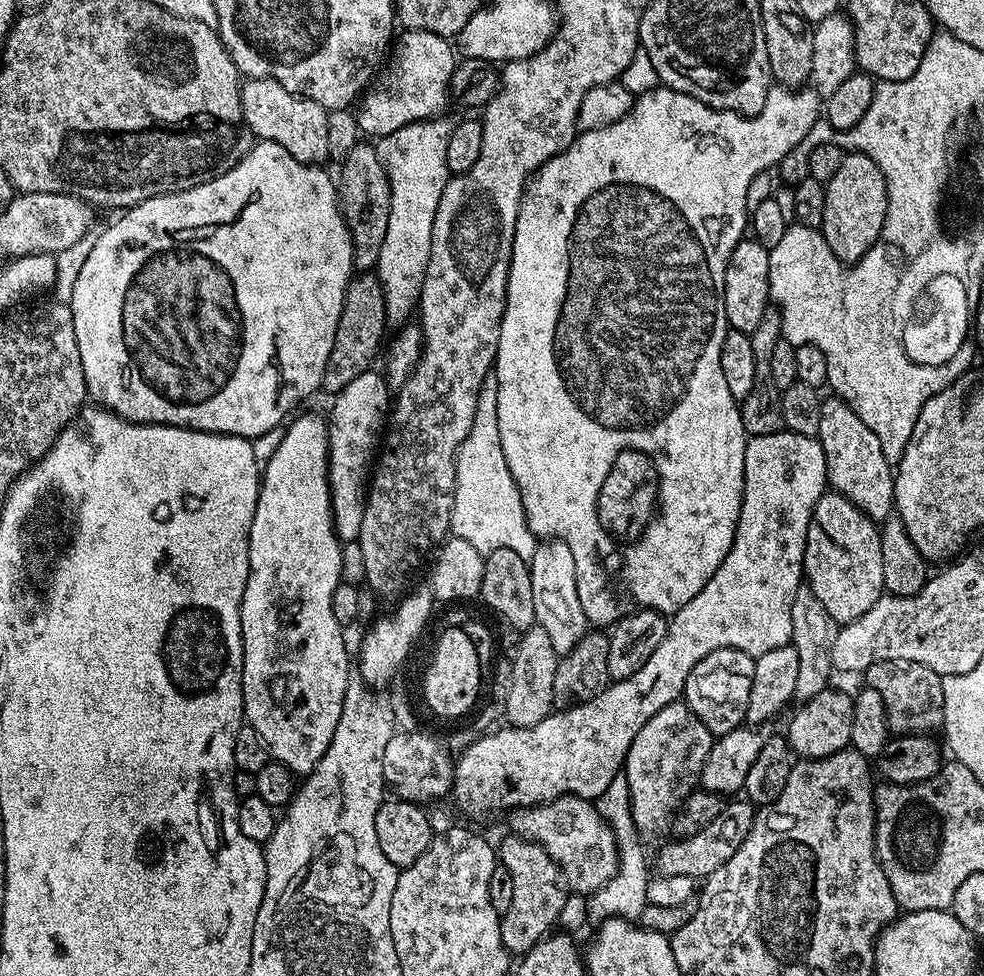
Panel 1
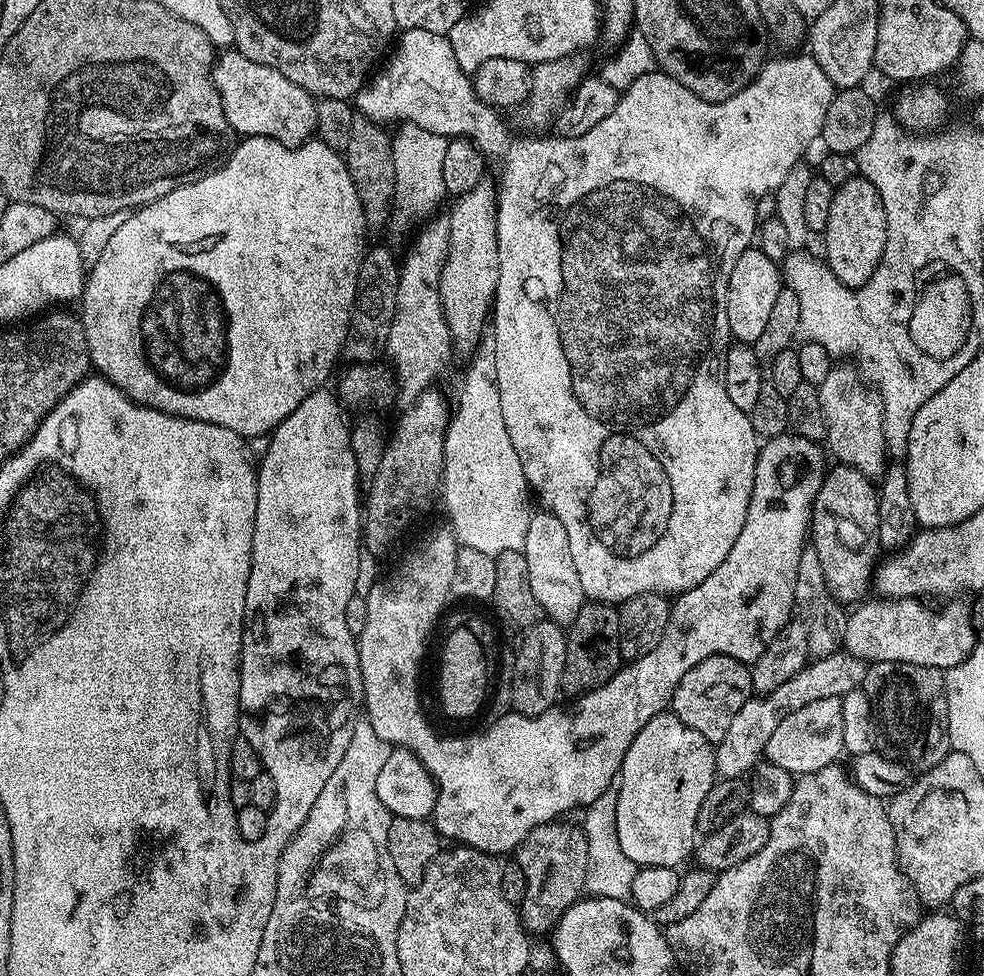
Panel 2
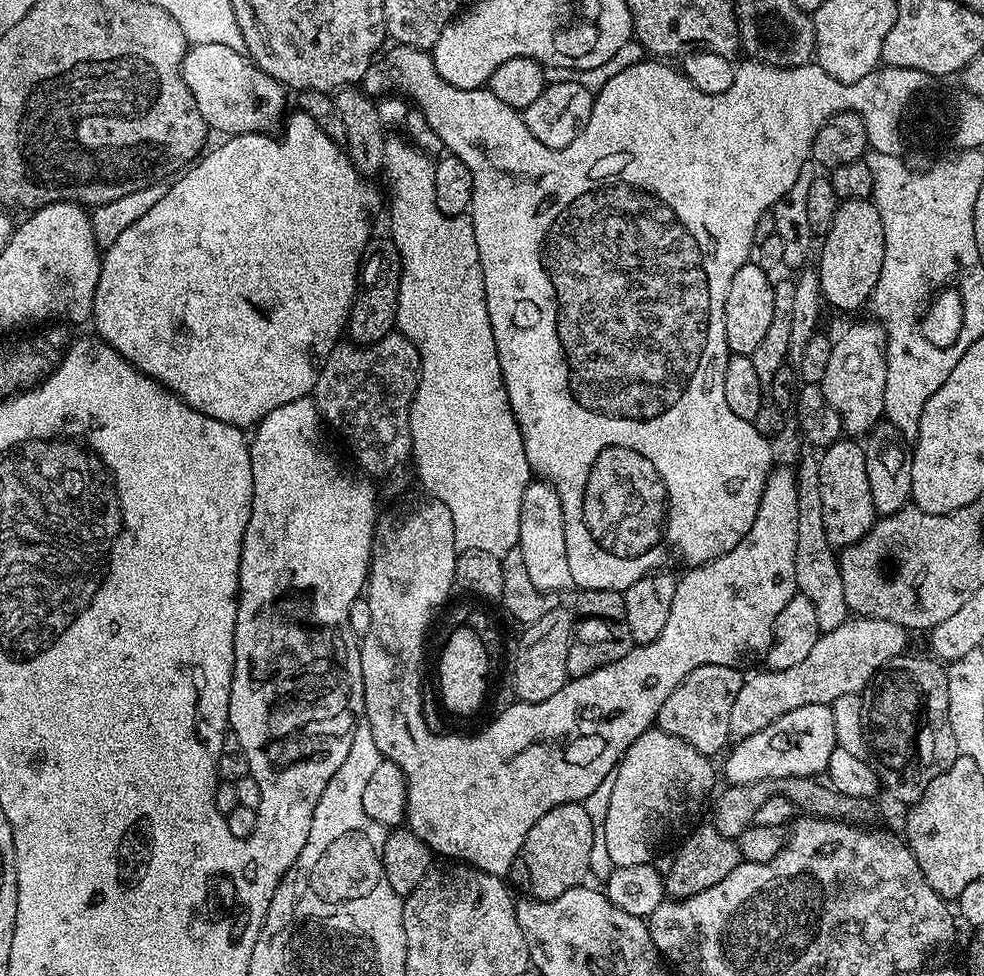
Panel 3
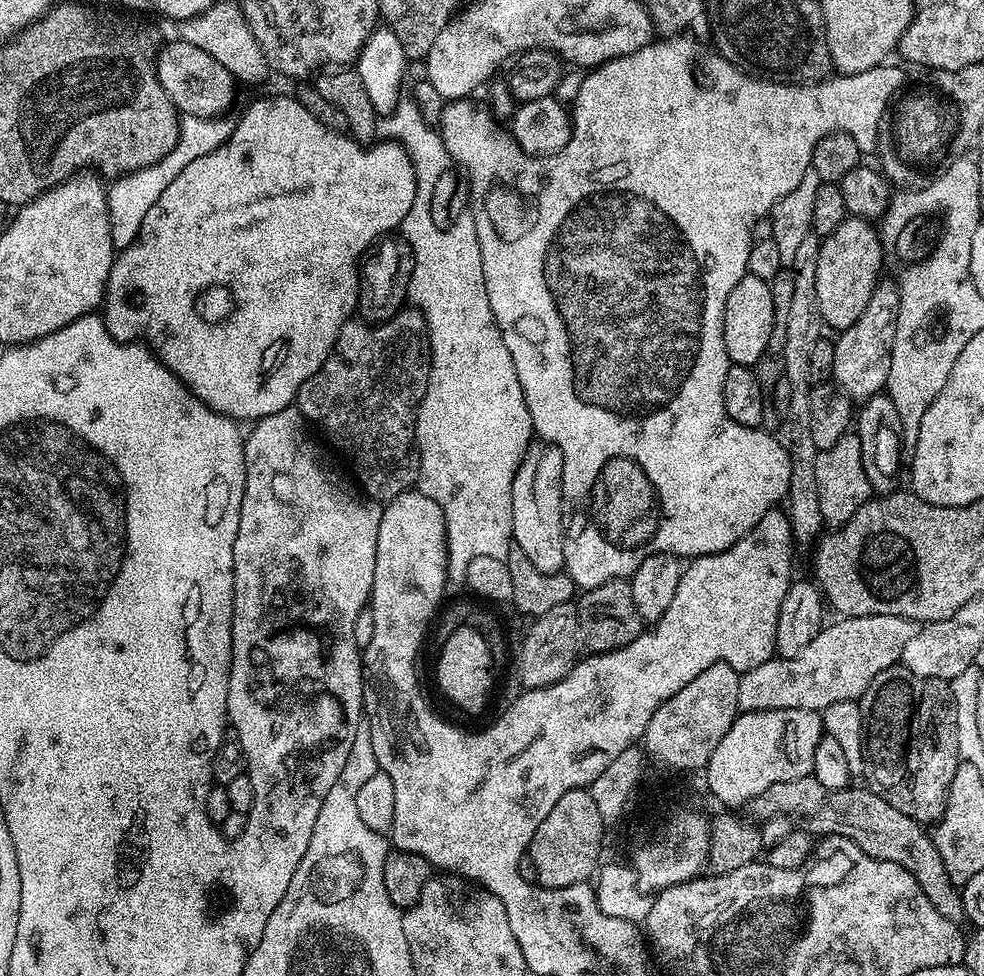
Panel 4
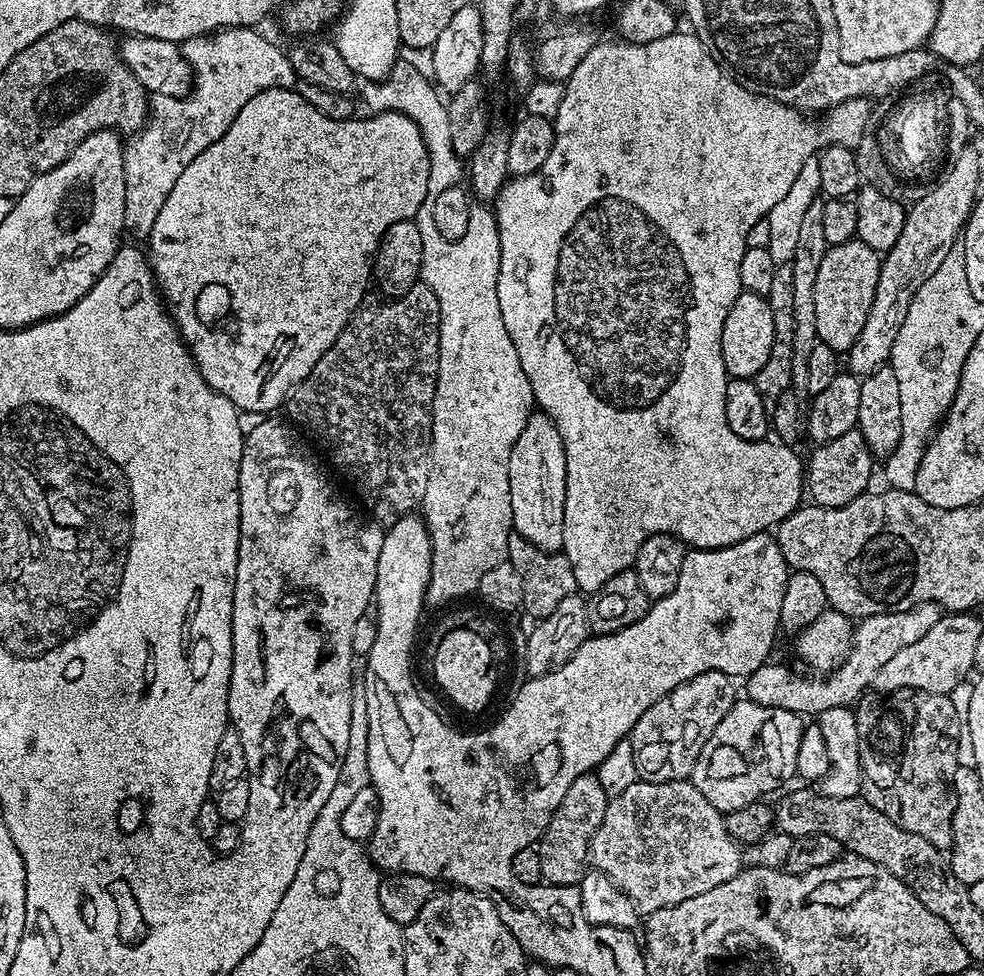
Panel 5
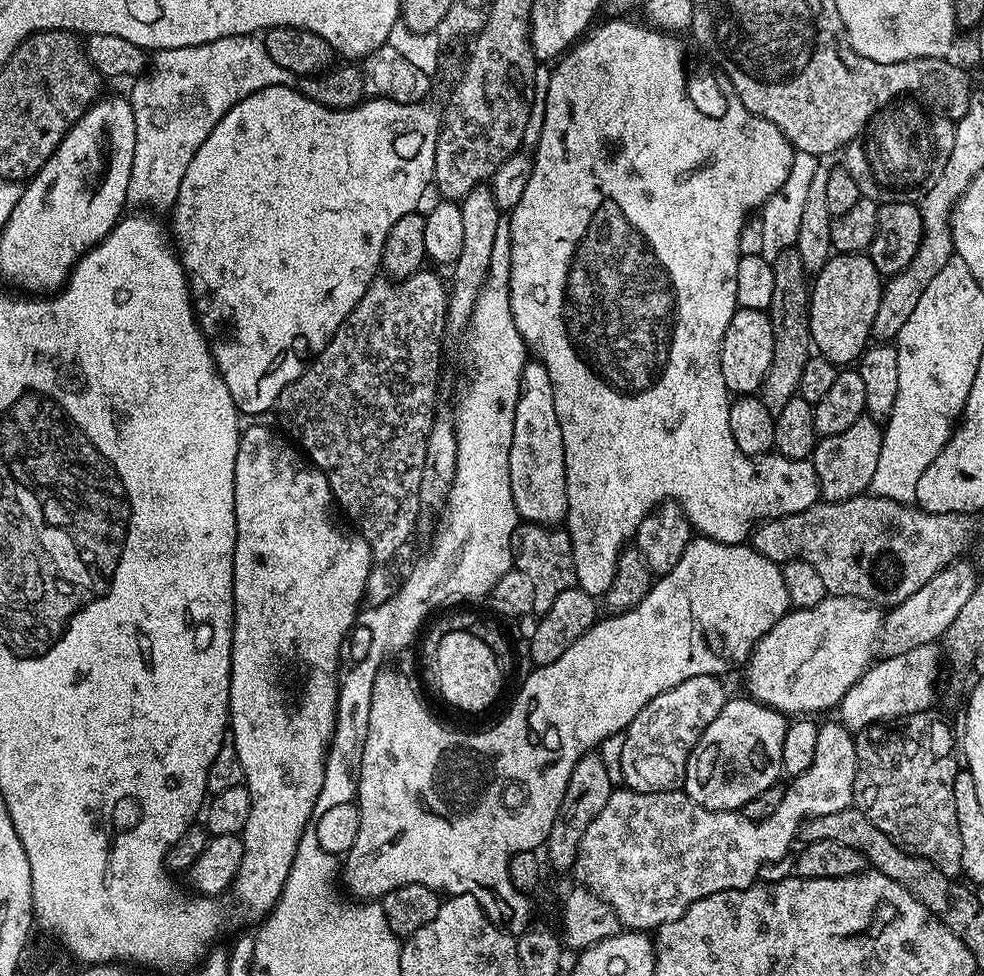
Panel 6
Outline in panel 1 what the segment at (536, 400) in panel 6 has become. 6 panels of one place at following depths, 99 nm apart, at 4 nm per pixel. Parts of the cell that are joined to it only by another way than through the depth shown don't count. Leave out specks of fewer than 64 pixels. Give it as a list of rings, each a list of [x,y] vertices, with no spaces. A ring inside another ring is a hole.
[[[555,538],[545,539],[537,543],[534,558],[528,565],[530,570],[530,587],[534,590],[534,614],[536,624],[550,637],[550,646],[554,646],[557,654],[569,652],[581,640],[590,625],[582,610],[582,602],[578,602],[578,582],[574,554],[570,554],[570,546]]]

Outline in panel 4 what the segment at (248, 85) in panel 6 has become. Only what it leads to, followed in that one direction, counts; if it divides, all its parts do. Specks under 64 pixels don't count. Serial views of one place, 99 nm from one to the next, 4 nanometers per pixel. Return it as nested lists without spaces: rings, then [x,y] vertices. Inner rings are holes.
[[[227,115],[222,116],[184,116],[180,122],[180,133],[178,142],[168,154],[152,166],[146,166],[142,170],[127,172],[124,176],[115,177],[107,185],[108,190],[108,213],[110,214],[110,238],[113,249],[119,250],[130,246],[134,238],[138,238],[138,230],[142,230],[142,221],[146,218],[146,213],[150,211],[150,206],[158,202],[158,198],[194,162],[194,158],[202,158],[202,154],[210,154],[210,150],[218,150],[232,137],[232,132],[236,128],[236,120]]]

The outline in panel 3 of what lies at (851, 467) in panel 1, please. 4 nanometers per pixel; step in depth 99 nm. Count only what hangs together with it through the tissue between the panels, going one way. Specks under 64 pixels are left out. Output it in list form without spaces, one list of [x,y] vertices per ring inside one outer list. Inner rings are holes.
[[[872,318],[867,319],[861,324],[850,325],[840,337],[832,340],[826,378],[822,378],[819,385],[826,402],[838,410],[841,429],[852,438],[867,434],[875,424],[880,423],[886,412],[888,359],[885,348],[888,336],[883,324]]]

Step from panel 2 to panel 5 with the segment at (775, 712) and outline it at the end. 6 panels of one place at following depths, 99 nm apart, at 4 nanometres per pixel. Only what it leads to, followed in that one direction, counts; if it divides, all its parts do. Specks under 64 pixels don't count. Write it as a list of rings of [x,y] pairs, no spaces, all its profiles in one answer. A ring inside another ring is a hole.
[[[931,603],[919,604],[905,612],[866,616],[855,625],[852,649],[848,651],[842,663],[827,675],[809,674],[807,671],[795,672],[784,664],[769,662],[746,677],[747,699],[754,701],[755,704],[790,710],[797,714],[805,714],[804,712],[818,714],[834,706],[846,708],[855,705],[867,693],[864,691],[875,685],[878,670],[882,670],[882,666],[886,666],[886,662],[890,662],[890,658],[894,658],[898,650],[918,642],[918,638],[922,638],[926,630],[930,630],[930,626],[934,626],[934,622],[940,620],[941,615],[940,605]]]

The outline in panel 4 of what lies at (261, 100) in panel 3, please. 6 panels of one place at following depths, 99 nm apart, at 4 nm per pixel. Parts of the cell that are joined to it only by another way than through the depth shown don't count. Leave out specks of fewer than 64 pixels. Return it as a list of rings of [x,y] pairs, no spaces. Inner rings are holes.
[[[179,38],[173,39],[173,44],[168,44],[159,49],[156,54],[156,77],[158,82],[162,82],[162,90],[166,90],[166,94],[170,98],[170,102],[174,102],[176,111],[184,116],[222,116],[229,110],[232,99],[236,96],[237,81],[226,70],[226,66],[222,66],[214,59],[206,50],[198,50],[198,46],[194,46],[190,42]]]

